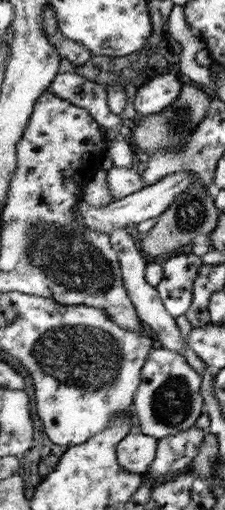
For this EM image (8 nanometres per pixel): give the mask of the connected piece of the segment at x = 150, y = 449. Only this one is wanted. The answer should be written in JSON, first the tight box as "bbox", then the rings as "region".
{"bbox":[118,431,159,475],"region":[[[134,431],[118,447],[120,462],[127,471],[147,475],[157,459],[159,446],[159,438]]]}

